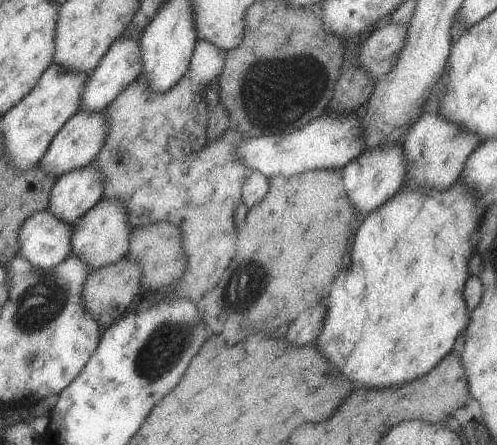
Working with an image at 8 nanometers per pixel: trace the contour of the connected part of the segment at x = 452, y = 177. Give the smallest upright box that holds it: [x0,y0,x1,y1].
[402,110,481,190]

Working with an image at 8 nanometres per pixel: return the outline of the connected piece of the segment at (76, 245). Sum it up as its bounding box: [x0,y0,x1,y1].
[72,198,133,271]

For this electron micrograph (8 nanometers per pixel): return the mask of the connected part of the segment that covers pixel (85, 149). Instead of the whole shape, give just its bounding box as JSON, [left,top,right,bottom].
[39,110,110,179]

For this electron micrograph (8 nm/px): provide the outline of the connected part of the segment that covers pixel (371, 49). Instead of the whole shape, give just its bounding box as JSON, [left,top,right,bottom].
[358,22,406,79]

